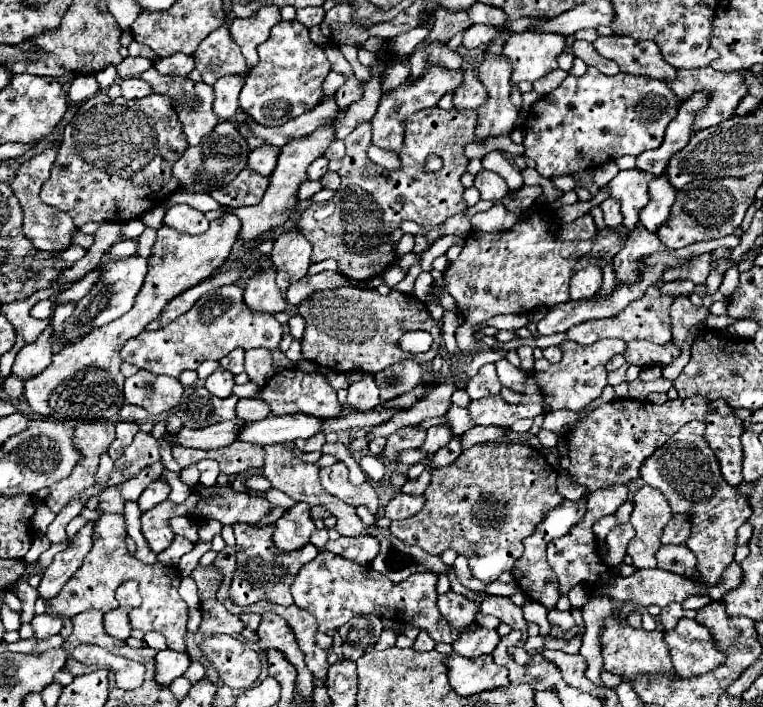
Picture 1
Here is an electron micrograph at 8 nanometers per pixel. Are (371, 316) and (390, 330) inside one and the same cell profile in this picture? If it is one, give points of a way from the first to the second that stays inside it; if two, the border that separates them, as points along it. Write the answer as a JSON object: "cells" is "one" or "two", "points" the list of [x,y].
{"cells":"one","points":[[394,328]]}

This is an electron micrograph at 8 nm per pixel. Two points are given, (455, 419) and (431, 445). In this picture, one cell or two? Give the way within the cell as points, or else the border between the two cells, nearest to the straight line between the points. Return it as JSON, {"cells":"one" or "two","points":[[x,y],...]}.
{"cells":"two","points":[[427,430],[433,426],[448,426],[452,430],[453,436]]}

